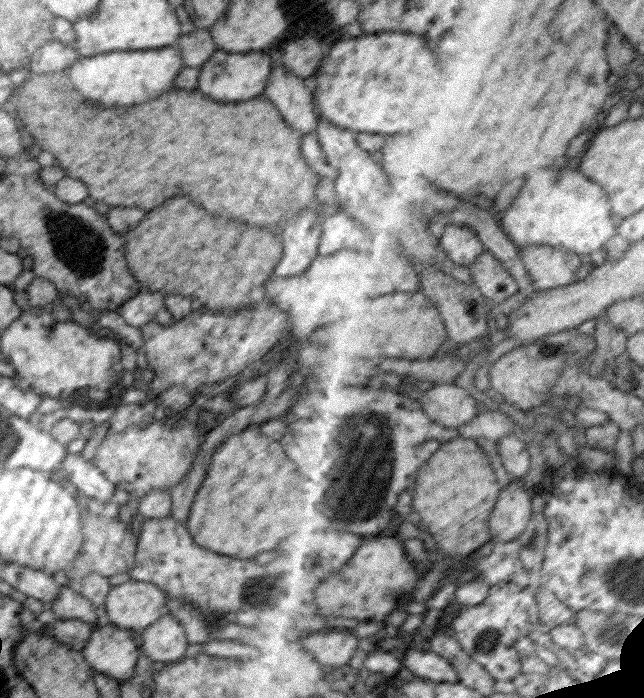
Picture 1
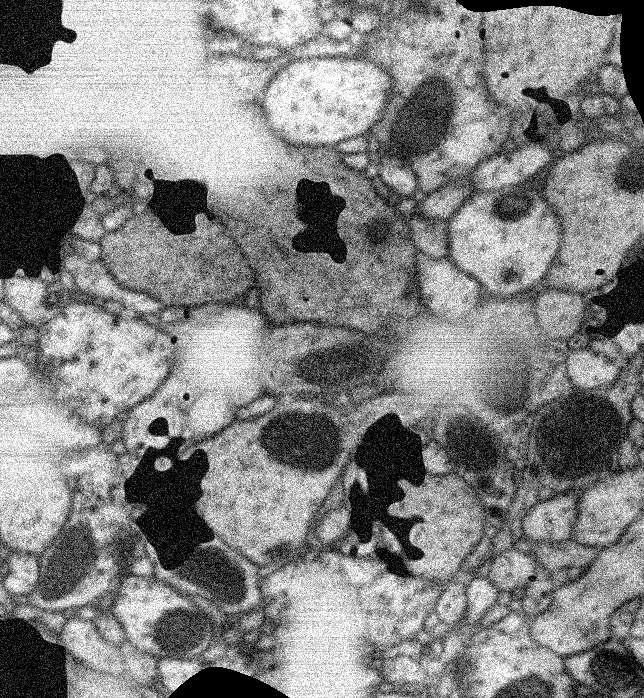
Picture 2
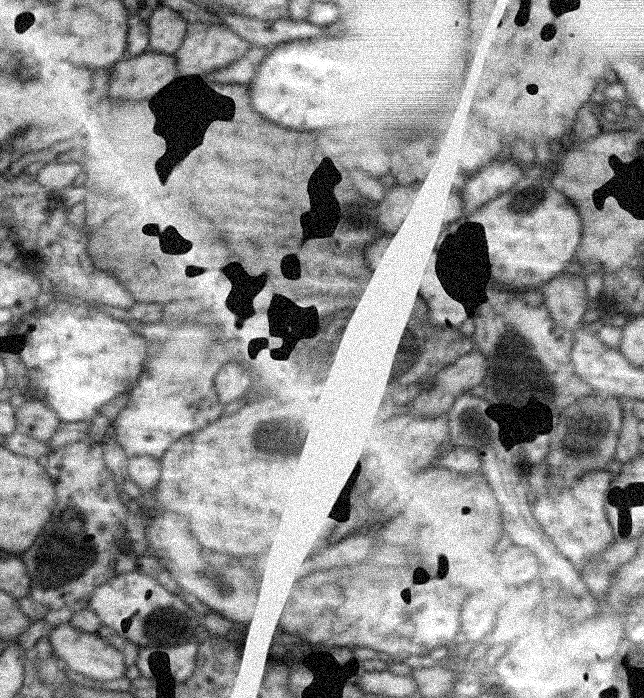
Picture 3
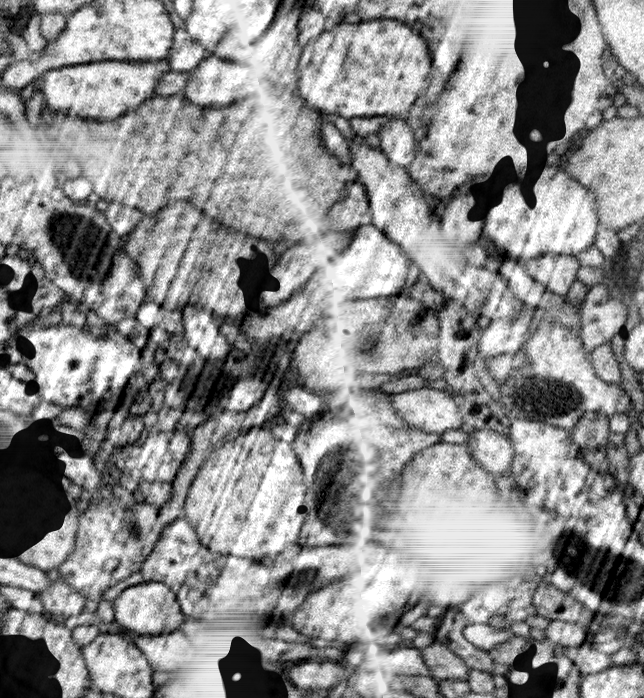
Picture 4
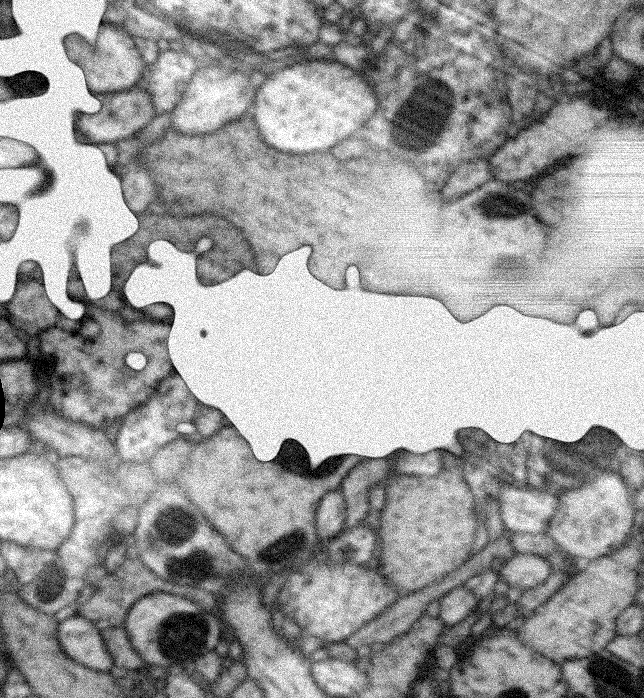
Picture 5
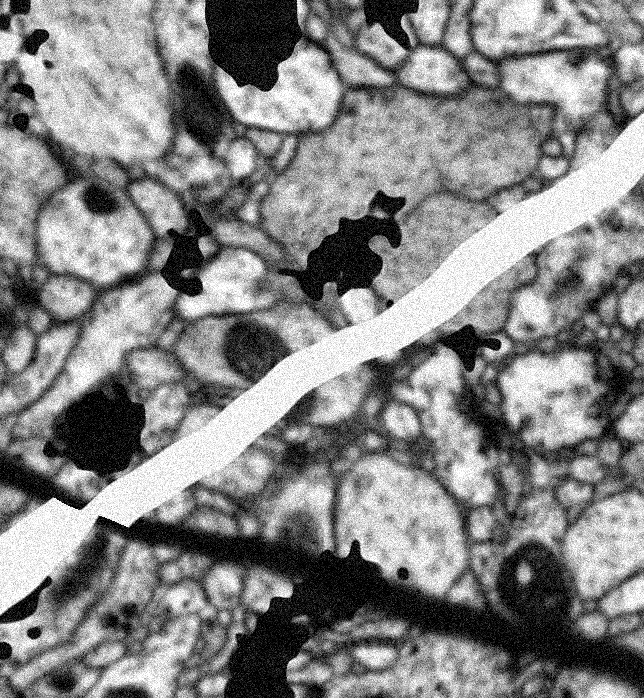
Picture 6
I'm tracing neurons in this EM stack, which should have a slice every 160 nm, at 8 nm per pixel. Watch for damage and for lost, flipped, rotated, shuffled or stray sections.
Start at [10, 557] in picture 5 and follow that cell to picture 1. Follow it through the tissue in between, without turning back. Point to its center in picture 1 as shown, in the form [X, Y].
[69, 604]

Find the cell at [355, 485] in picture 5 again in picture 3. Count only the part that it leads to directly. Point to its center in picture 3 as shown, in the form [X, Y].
[407, 445]

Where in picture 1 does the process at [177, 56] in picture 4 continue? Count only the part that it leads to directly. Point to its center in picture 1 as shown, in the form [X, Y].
[198, 48]

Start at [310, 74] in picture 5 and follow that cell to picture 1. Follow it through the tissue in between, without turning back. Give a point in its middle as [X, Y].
[381, 83]

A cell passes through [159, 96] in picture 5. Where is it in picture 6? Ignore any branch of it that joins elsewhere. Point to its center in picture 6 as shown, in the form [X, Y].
[428, 12]

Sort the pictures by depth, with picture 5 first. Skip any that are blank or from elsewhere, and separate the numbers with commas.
5, 2, 3, 6, 4, 1

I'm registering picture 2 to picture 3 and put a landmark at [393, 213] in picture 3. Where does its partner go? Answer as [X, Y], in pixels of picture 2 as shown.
[414, 226]

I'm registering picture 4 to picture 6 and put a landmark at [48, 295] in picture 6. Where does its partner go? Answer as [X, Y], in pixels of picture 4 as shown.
[576, 275]

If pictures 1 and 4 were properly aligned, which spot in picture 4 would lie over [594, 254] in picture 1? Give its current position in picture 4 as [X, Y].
[589, 253]

